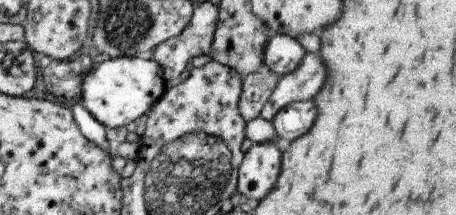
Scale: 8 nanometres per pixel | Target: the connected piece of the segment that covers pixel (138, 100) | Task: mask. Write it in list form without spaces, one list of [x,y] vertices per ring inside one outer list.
[[[138,56],[109,57],[82,75],[81,99],[84,107],[108,129],[126,126],[144,115],[163,96],[169,84],[162,72],[156,60]]]

